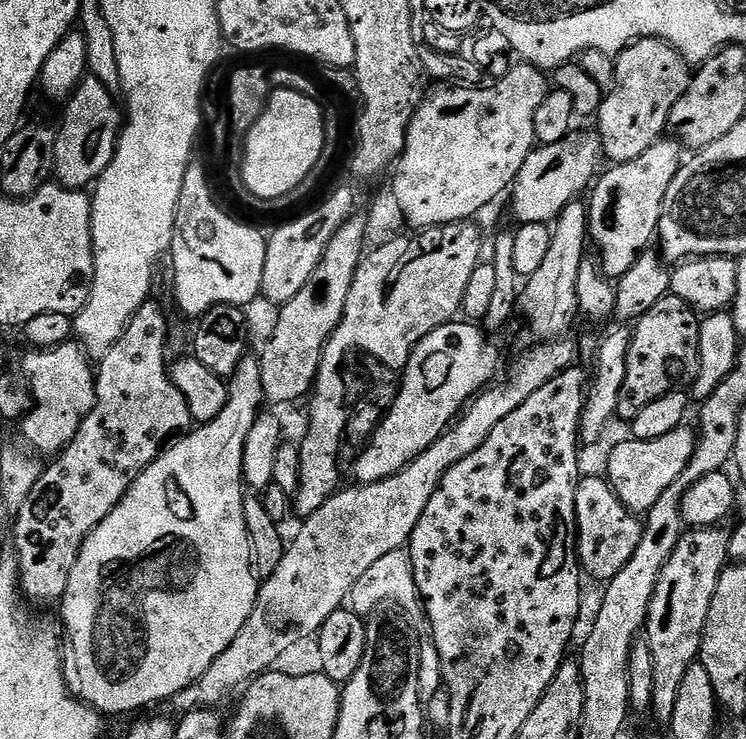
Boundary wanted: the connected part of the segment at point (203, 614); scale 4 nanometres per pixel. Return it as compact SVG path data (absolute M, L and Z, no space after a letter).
M252 354L245 356L242 362L238 362L238 370L234 370L234 374L227 381L227 386L226 410L222 410L222 414L218 414L214 422L193 427L187 434L169 443L160 457L150 466L146 466L146 470L142 470L142 474L130 486L130 490L126 490L122 502L118 502L118 506L114 506L114 510L110 510L110 514L106 514L106 518L102 518L102 522L98 522L98 526L90 530L78 554L78 562L74 562L66 594L59 605L60 612L64 615L64 628L68 631L68 640L72 643L72 660L76 663L74 688L79 699L105 717L151 709L148 708L151 704L160 704L163 700L164 703L171 701L172 697L189 688L191 684L197 684L202 674L206 674L206 670L210 670L213 662L228 649L230 642L238 638L238 630L246 626L246 618L250 618L250 610L254 610L258 577L252 566L252 551L244 517L246 488L243 476L243 450L246 448L250 430L254 429L254 422L266 404L259 359Z

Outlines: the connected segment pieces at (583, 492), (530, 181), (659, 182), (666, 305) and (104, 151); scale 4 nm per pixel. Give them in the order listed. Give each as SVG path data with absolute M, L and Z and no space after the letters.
M586 477L576 485L576 527L574 535L576 538L576 555L579 559L581 569L588 572L596 580L607 582L634 558L634 550L638 550L638 542L642 542L644 526L641 517L635 512L631 512L622 501L618 494L612 489L605 477Z
M573 130L566 138L562 138L562 142L541 144L533 148L526 162L522 162L522 170L518 170L516 182L510 189L515 223L551 225L568 203L581 199L589 191L601 171L600 160L600 137L595 131Z
M661 138L654 146L650 146L650 150L646 150L646 154L625 164L609 167L609 172L605 171L595 181L590 192L592 200L587 201L588 235L594 248L596 244L600 251L598 263L605 277L626 275L641 252L653 243L660 227L666 190L670 190L670 182L674 182L682 163L680 152L681 145L675 139Z
M671 294L662 297L635 321L626 358L626 382L622 382L615 413L619 419L631 422L642 411L642 406L650 406L654 398L662 398L662 394L695 382L699 366L700 324L701 317L696 309Z
M88 74L63 105L64 121L56 132L54 176L64 187L84 190L95 185L115 158L116 141L122 131L122 112L116 109L116 103L117 97L112 96L98 78Z

